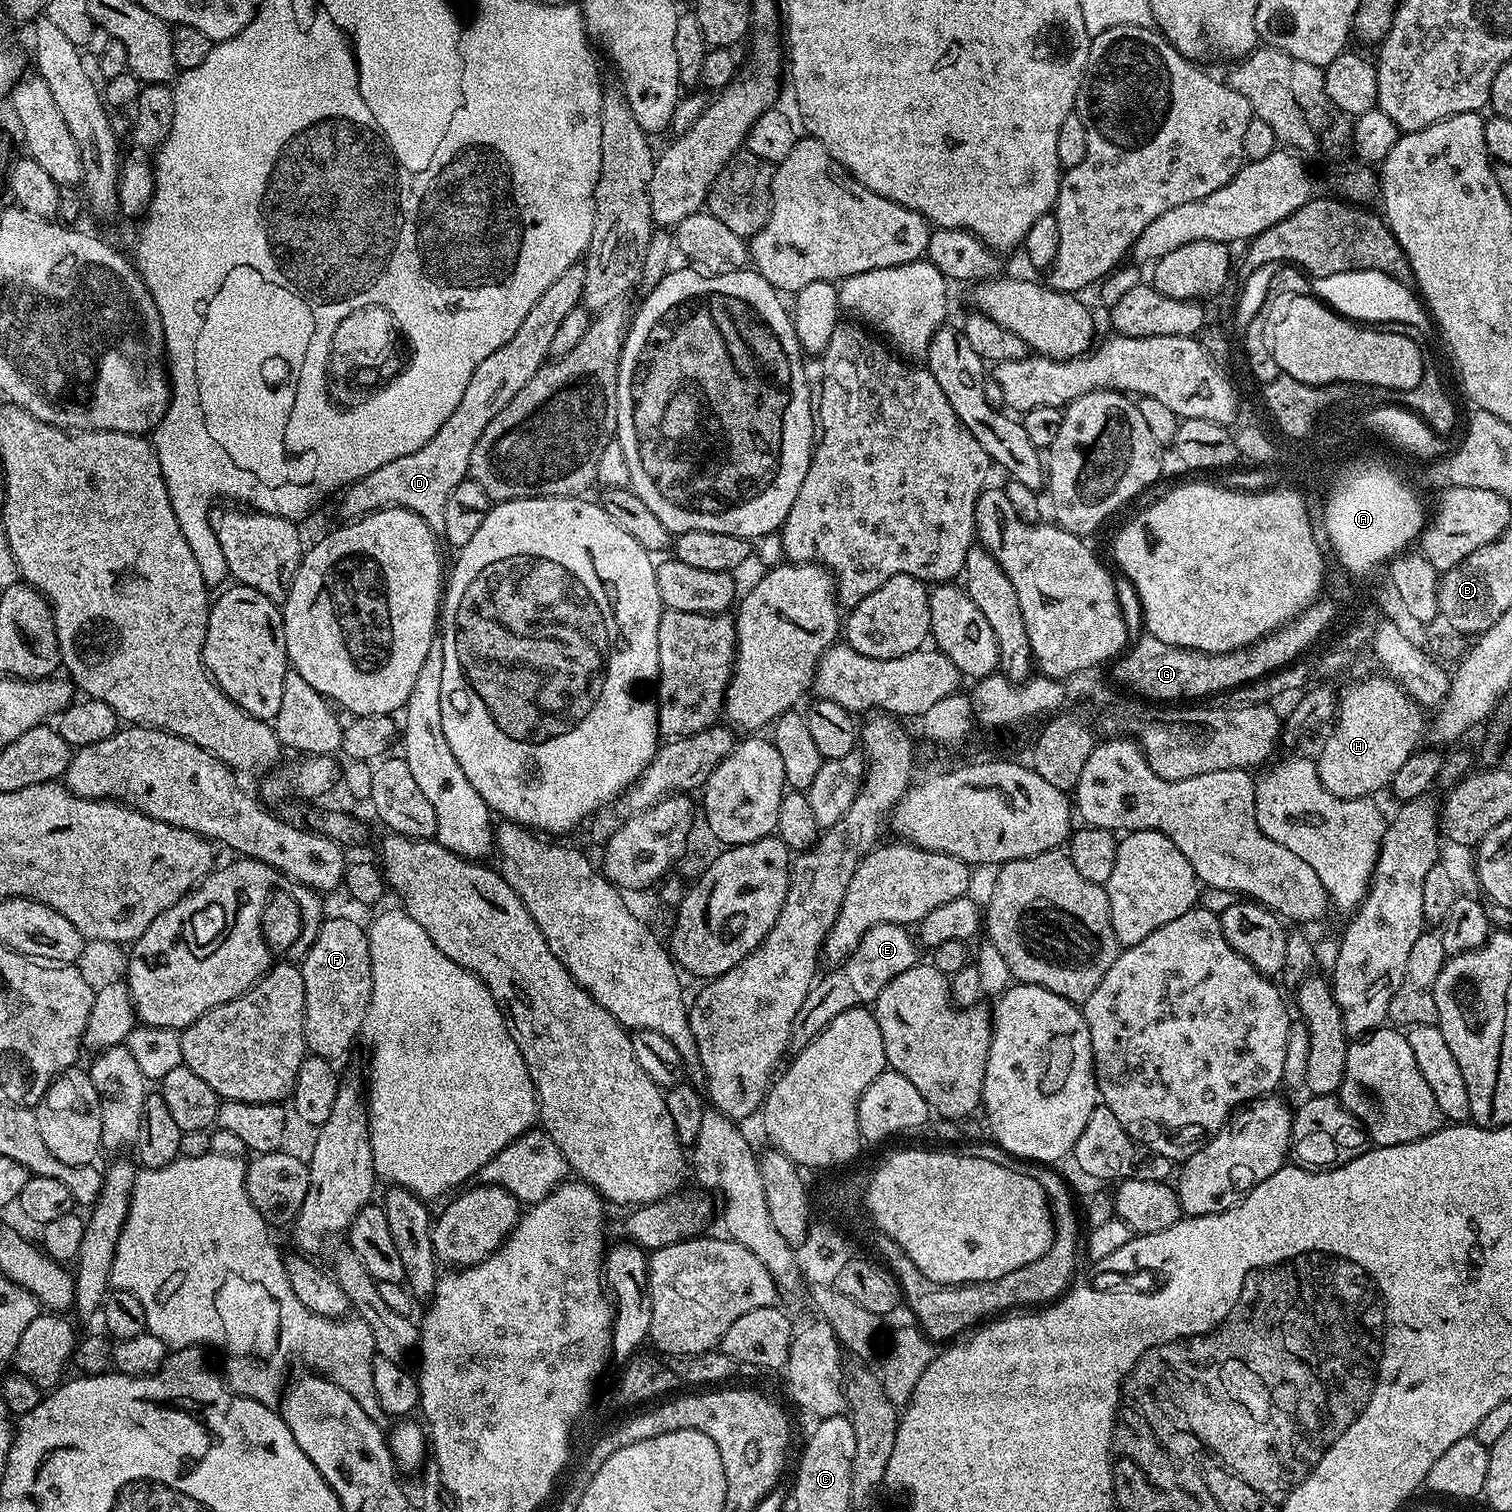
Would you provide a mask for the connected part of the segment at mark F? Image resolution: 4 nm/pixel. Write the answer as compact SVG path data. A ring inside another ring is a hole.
M344 916L325 919L314 938L310 951L303 953L304 964L299 965L302 982L306 990L304 1003L304 1042L307 1051L333 1062L339 1062L352 1048L352 1043L361 1035L366 1010L372 997L372 963L368 933Z

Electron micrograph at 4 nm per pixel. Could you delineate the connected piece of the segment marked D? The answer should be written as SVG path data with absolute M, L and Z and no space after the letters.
M577 262L571 264L530 306L530 314L522 318L522 326L518 326L518 334L506 342L506 346L498 346L490 358L478 362L474 374L470 374L470 382L464 384L462 398L456 401L454 414L448 416L448 420L414 454L406 454L402 458L394 458L394 462L386 462L386 466L378 466L370 474L366 474L361 480L355 480L353 484L343 489L344 501L340 504L340 512L344 518L359 518L370 512L379 512L381 508L405 508L414 514L421 516L433 530L444 527L444 515L446 514L446 498L450 498L450 490L458 486L468 476L468 463L470 454L482 438L482 430L490 426L490 422L499 412L534 378L534 374L546 363L550 356L550 342L562 323L562 318L570 314L570 310L581 307L584 298L584 266Z

